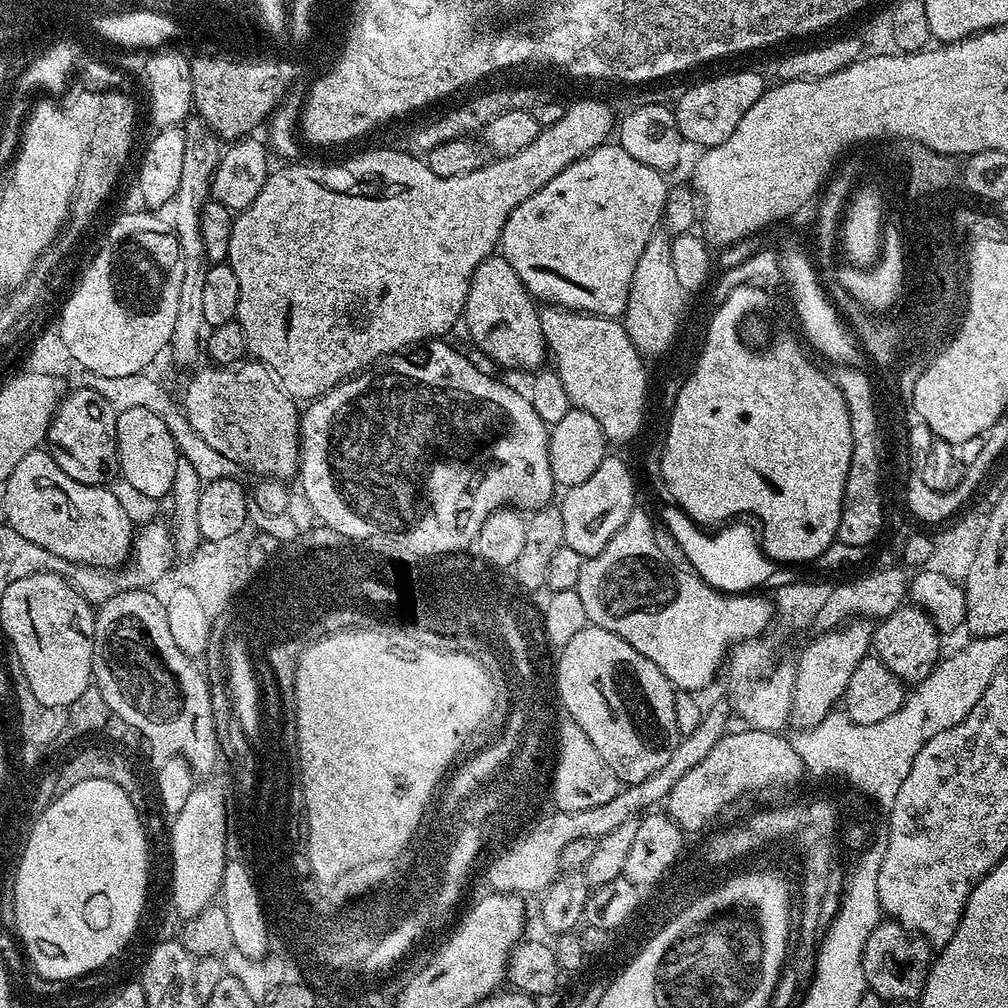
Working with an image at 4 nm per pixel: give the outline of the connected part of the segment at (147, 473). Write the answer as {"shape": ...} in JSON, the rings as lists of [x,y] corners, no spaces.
{"shape":[[[148,409],[122,410],[116,417],[116,453],[120,459],[119,475],[147,497],[163,501],[172,491],[174,468],[180,453],[166,424]]]}

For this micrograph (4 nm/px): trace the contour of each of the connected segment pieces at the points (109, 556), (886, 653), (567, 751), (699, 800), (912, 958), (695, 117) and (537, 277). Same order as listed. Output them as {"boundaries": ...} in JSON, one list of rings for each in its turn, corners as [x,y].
{"boundaries":[[[[37,450],[26,454],[22,462],[14,466],[8,480],[3,481],[4,516],[3,519],[30,542],[38,542],[50,554],[66,558],[75,564],[87,564],[89,568],[116,570],[131,557],[134,547],[134,525],[118,504],[111,487],[74,482],[58,462],[47,451]]],[[[919,606],[895,608],[889,616],[883,617],[872,629],[871,651],[879,656],[888,671],[893,672],[905,685],[915,686],[936,669],[941,659],[941,633],[932,617]]],[[[564,722],[558,728],[558,751],[555,754],[555,769],[551,777],[550,796],[557,809],[562,812],[588,810],[590,807],[602,806],[610,801],[622,789],[622,782],[602,762],[602,754],[594,750],[594,742],[571,722]]],[[[745,727],[744,732],[729,731],[693,769],[683,774],[670,790],[666,811],[685,833],[707,829],[712,819],[743,792],[768,792],[771,788],[792,788],[806,773],[798,750],[780,732],[763,732]]],[[[882,920],[872,928],[863,944],[862,972],[865,987],[889,1003],[917,1001],[924,992],[931,961],[932,947],[927,940],[905,931],[896,921]]],[[[728,72],[725,76],[704,80],[686,89],[674,103],[678,130],[689,145],[700,144],[701,149],[718,146],[734,134],[734,126],[738,126],[746,110],[758,102],[765,90],[766,83],[756,72]]],[[[605,142],[592,152],[588,152],[581,160],[575,160],[573,164],[566,166],[566,170],[562,170],[550,182],[546,182],[542,190],[526,198],[526,202],[522,202],[512,211],[500,235],[499,251],[506,258],[506,262],[514,266],[514,274],[522,278],[522,282],[537,301],[547,302],[549,305],[573,312],[590,312],[593,316],[619,317],[628,301],[628,290],[632,287],[632,275],[638,266],[638,258],[642,250],[646,250],[646,242],[650,242],[652,233],[657,231],[664,215],[664,205],[668,202],[669,189],[669,185],[664,184],[664,180],[665,177],[661,173],[654,171],[650,166],[642,166],[638,158],[630,158],[630,154],[626,154],[626,150],[622,150],[619,143]]]]}

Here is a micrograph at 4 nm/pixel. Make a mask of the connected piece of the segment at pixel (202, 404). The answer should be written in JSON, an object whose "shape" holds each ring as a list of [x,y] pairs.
{"shape":[[[259,362],[248,363],[197,367],[184,388],[183,412],[207,446],[232,459],[241,469],[249,468],[260,478],[288,482],[300,471],[301,413],[297,401],[280,387],[271,368]]]}

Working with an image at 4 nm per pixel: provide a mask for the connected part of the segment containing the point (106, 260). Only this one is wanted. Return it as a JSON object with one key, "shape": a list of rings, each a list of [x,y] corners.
{"shape":[[[124,210],[108,228],[96,257],[80,276],[72,297],[64,304],[58,323],[62,342],[74,358],[82,362],[86,371],[93,371],[108,378],[138,374],[147,364],[169,347],[174,318],[177,317],[178,294],[181,293],[184,272],[179,240],[171,226],[152,210]]]}

